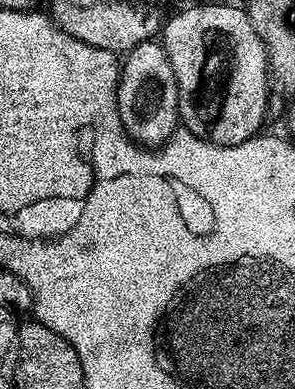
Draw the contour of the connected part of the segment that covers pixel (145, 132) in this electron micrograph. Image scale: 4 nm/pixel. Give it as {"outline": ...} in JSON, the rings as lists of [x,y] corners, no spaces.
{"outline":[[[154,39],[142,40],[122,57],[119,70],[119,88],[115,91],[121,122],[128,136],[137,144],[158,146],[177,131],[179,118],[179,91],[169,66],[162,43]]]}

